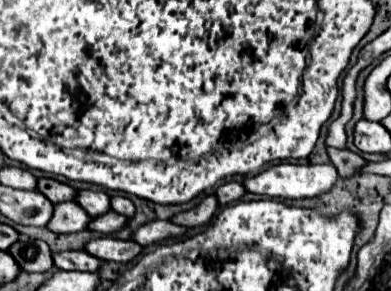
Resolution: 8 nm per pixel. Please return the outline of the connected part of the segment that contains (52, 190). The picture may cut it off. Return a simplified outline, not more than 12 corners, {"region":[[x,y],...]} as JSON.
{"region":[[40,178],[36,190],[52,204],[74,200],[68,184]]}

